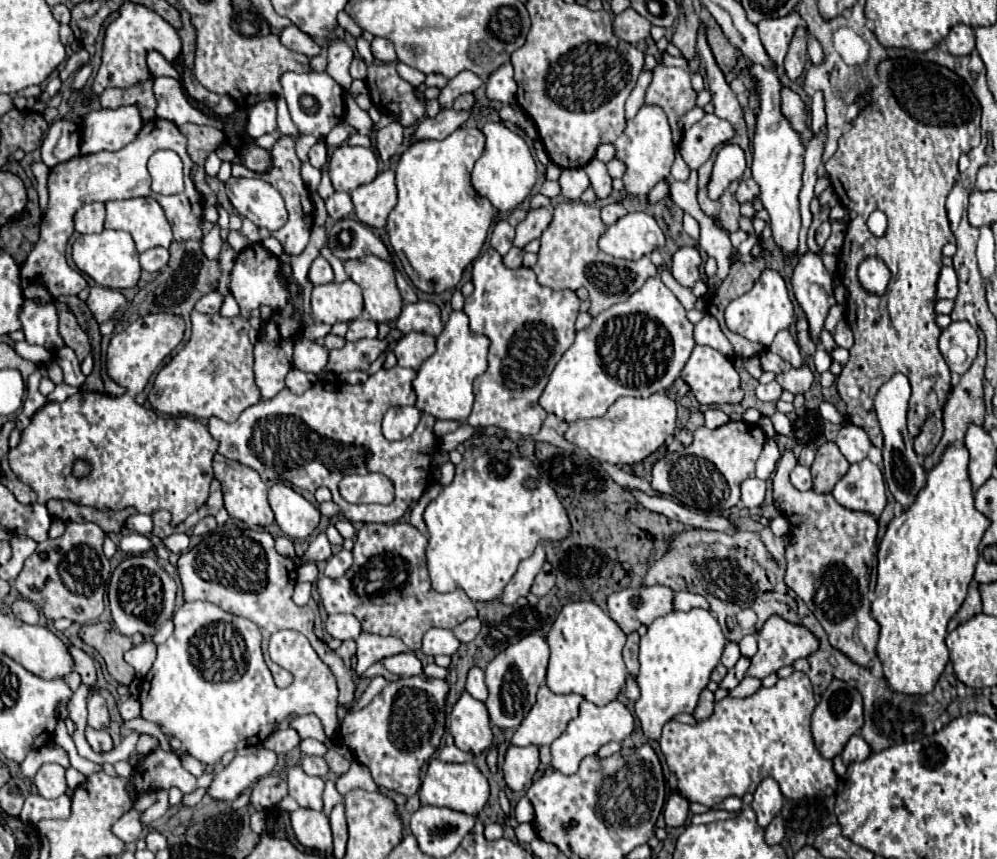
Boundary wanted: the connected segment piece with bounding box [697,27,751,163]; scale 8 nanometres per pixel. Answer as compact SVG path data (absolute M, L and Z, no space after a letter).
M701 27L699 39L697 39L697 54L700 59L705 61L707 65L707 87L713 95L713 105L715 105L715 115L721 119L727 119L733 129L735 129L735 137L731 139L733 143L737 143L745 155L747 155L747 163L751 161L751 151L749 151L749 137L747 137L747 129L745 129L745 121L743 121L743 113L741 113L741 105L735 97L735 93L731 91L731 87L727 85L721 69L717 67L713 53L705 41L705 31Z

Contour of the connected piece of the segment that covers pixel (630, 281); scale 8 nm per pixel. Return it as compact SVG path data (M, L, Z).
M559 203L555 207L551 225L543 231L539 239L541 241L541 249L537 253L539 261L533 267L537 281L551 289L577 291L579 287L585 287L591 297L591 307L589 307L591 317L599 315L601 311L609 309L619 301L625 301L631 293L643 287L647 277L655 275L655 265L649 261L649 257L643 257L639 261L627 261L603 253L597 245L601 233L605 233L605 225L599 217L597 205Z

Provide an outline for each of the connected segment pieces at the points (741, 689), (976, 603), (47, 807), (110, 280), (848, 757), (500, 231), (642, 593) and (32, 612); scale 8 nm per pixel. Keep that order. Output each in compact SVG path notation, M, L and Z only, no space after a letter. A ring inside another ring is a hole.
M745 677L735 689L729 691L731 697L749 697L753 693L757 693L761 687L761 679L755 679L755 677Z
M973 581L973 583L969 585L967 597L965 597L965 601L963 601L961 609L959 609L959 611L957 611L957 615L955 615L955 617L949 621L949 631L957 629L961 623L969 621L971 617L975 617L975 615L979 615L979 613L981 613L981 597L979 597L977 583Z
M29 795L25 799L23 811L19 819L27 825L33 825L41 819L65 819L71 813L71 801L67 795L61 795L57 799L43 799L41 795Z
M103 229L97 235L89 235L89 237L79 235L77 241L73 243L73 261L83 273L87 273L99 285L109 287L109 289L135 287L141 277L139 251L133 245L133 237L129 237L129 233L125 233L125 231Z
M851 737L843 749L843 763L849 765L853 761L865 761L871 755L869 745L861 737Z
M499 221L491 233L491 247L497 249L501 255L507 255L507 251L513 245L513 237L515 237L515 229L507 221Z
M665 585L621 589L609 595L607 611L625 635L641 625L651 625L657 617L673 611L675 591Z
M17 599L13 605L11 605L11 611L17 619L29 623L29 625L37 625L39 623L39 609L27 601L27 599Z

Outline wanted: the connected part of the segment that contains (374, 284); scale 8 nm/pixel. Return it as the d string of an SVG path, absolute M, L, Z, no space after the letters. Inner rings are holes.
M365 255L343 263L347 275L361 287L365 311L373 321L393 321L401 313L403 299L395 285L395 271L389 261Z

